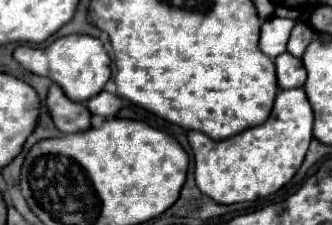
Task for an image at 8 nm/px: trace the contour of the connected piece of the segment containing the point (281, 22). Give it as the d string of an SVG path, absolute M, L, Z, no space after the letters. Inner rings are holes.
M273 17L263 21L261 25L261 39L259 39L259 49L275 59L277 55L287 51L287 41L291 29L297 25L297 21L287 19L287 17Z

